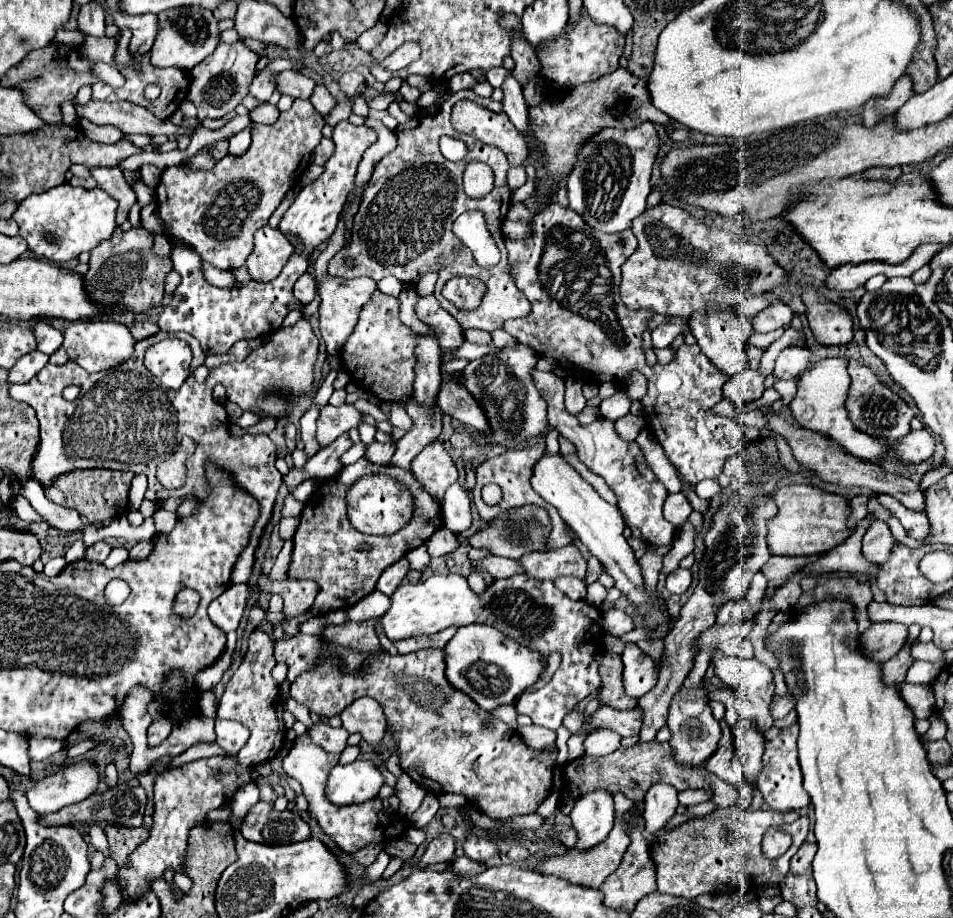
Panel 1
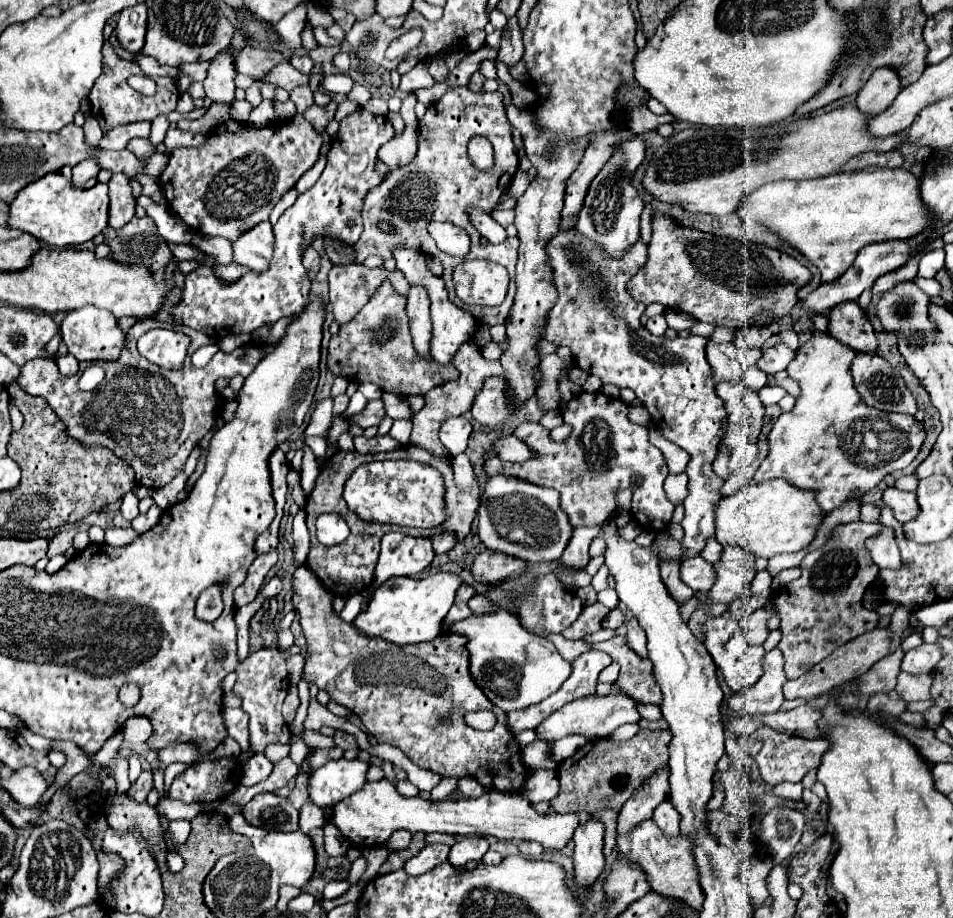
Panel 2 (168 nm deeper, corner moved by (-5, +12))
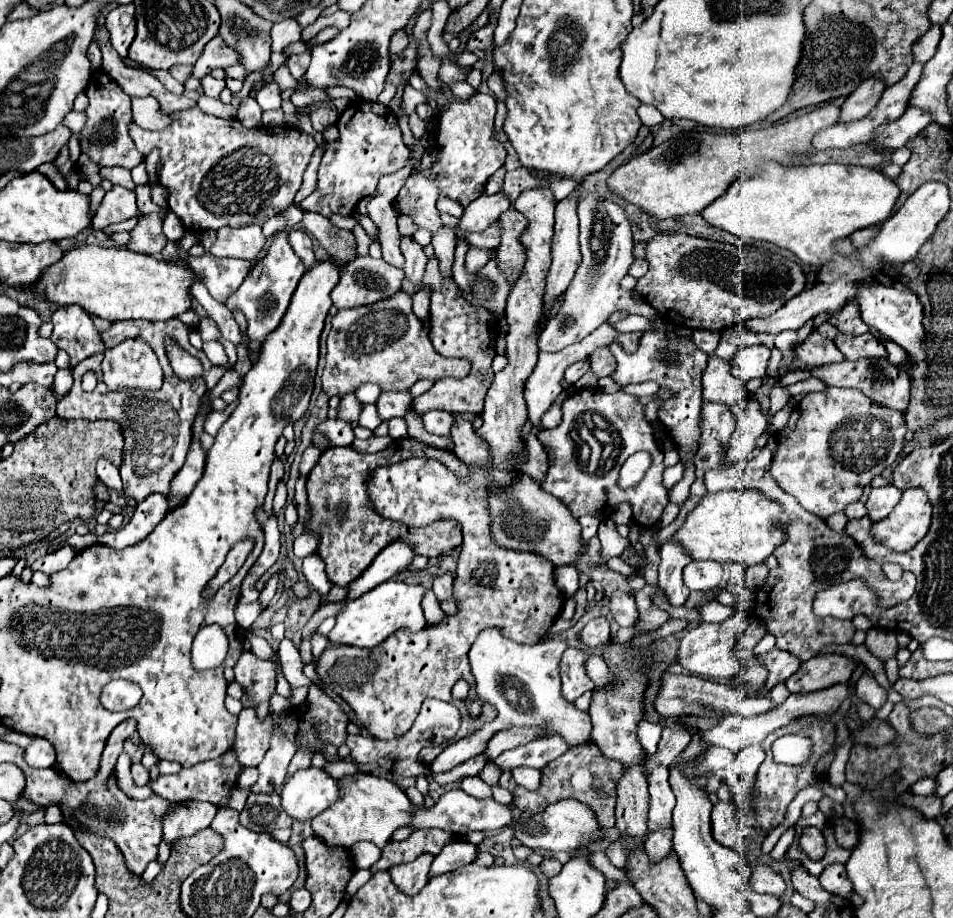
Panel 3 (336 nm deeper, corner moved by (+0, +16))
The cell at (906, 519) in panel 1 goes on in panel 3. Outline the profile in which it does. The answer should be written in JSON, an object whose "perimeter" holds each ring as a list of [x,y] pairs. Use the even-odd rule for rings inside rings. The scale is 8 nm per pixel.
{"perimeter":[[[893,484],[883,486],[883,488],[873,488],[869,492],[869,500],[867,500],[867,516],[873,522],[879,522],[883,518],[889,516],[889,512],[893,512],[893,508],[899,504],[903,496],[903,490],[895,488]]]}

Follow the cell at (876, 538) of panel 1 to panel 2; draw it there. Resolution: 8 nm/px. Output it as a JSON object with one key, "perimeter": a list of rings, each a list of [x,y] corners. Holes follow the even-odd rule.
{"perimeter":[[[862,504],[860,506],[860,520],[862,522],[876,522],[880,516],[880,510],[874,504]]]}

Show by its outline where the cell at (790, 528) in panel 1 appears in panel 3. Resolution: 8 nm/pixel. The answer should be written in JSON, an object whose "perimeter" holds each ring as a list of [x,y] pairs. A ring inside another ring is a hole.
{"perimeter":[[[755,488],[723,490],[707,494],[685,518],[683,526],[675,532],[675,538],[687,548],[693,560],[715,560],[721,564],[737,562],[749,568],[767,560],[767,556],[787,540],[787,534],[779,524],[781,514],[781,504]]]}

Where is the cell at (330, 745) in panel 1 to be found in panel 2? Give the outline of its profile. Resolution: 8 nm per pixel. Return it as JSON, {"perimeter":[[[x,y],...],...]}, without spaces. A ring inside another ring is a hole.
{"perimeter":[[[336,730],[336,734],[334,734],[334,742],[336,742],[336,746],[340,746],[342,750],[358,750],[358,744],[356,744],[356,738],[352,736],[352,734],[348,734],[348,732],[342,732],[342,730]]]}

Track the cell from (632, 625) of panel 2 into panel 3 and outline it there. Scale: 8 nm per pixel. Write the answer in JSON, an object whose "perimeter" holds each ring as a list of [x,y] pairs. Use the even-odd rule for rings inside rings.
{"perimeter":[[[617,590],[615,596],[611,598],[611,604],[609,604],[611,612],[613,612],[613,618],[623,624],[623,626],[635,626],[637,620],[639,620],[639,612],[637,612],[637,604],[633,600],[631,594],[627,592],[621,592]]]}

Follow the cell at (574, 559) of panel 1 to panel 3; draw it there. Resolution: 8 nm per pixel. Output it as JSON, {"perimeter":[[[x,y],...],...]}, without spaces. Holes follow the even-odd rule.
{"perimeter":[[[583,516],[579,518],[579,524],[581,524],[581,542],[587,544],[595,534],[597,534],[597,528],[599,528],[599,518],[595,516]]]}

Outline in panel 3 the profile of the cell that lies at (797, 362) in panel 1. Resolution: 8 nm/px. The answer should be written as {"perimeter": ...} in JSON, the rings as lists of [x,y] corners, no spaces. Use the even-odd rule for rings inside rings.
{"perimeter":[[[747,346],[737,352],[733,358],[731,372],[739,376],[739,380],[749,382],[751,378],[763,378],[767,374],[767,364],[771,358],[771,350],[767,346]]]}

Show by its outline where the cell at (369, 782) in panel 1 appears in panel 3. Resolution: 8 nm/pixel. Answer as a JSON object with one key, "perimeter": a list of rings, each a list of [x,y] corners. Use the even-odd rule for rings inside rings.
{"perimeter":[[[305,768],[289,776],[281,790],[281,806],[295,820],[313,820],[339,796],[337,780],[323,768]]]}

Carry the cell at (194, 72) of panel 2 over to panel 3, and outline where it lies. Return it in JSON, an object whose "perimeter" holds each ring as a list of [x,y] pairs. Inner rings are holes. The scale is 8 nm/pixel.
{"perimeter":[[[215,36],[215,40],[211,40],[207,44],[203,54],[195,62],[193,78],[201,80],[203,76],[207,76],[215,68],[229,68],[235,64],[239,64],[239,54],[233,48],[229,48],[221,36]]]}

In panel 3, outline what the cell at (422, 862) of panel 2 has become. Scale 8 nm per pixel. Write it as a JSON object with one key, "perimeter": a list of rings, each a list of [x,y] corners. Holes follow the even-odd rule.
{"perimeter":[[[421,854],[413,862],[389,868],[395,886],[407,894],[417,894],[429,880],[431,862],[433,862],[433,854]]]}

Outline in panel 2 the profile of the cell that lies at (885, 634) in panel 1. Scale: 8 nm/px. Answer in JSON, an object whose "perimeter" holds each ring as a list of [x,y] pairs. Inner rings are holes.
{"perimeter":[[[876,628],[872,632],[866,632],[864,636],[858,636],[856,640],[850,640],[848,644],[836,648],[836,652],[832,652],[832,656],[824,658],[822,662],[818,662],[810,672],[806,672],[804,676],[796,678],[796,680],[788,680],[784,684],[784,698],[786,700],[794,700],[794,698],[802,698],[802,700],[814,700],[818,696],[824,696],[826,692],[830,692],[832,688],[858,678],[860,674],[868,672],[868,668],[872,664],[876,664],[878,660],[882,660],[890,650],[890,630],[888,628]]]}

